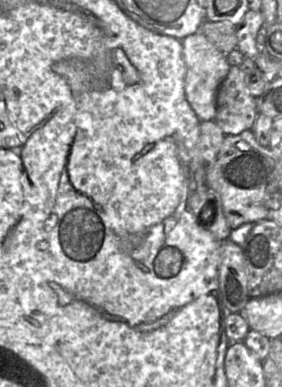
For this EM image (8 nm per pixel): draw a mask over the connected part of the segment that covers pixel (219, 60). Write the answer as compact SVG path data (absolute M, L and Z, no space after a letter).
M201 33L182 39L183 58L186 66L185 96L191 108L201 121L214 120L216 116L216 98L220 84L226 78L230 65L226 55Z

